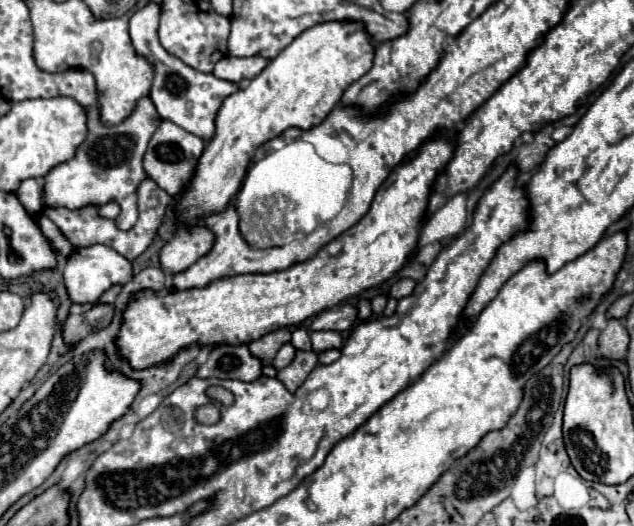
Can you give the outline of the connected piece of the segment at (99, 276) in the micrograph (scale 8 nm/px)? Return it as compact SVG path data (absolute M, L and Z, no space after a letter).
M103 244L75 250L69 256L67 266L63 270L67 294L69 294L71 302L75 302L75 304L97 304L105 290L109 290L113 284L127 284L131 278L133 278L131 262L127 258L123 258L119 252L115 252Z

